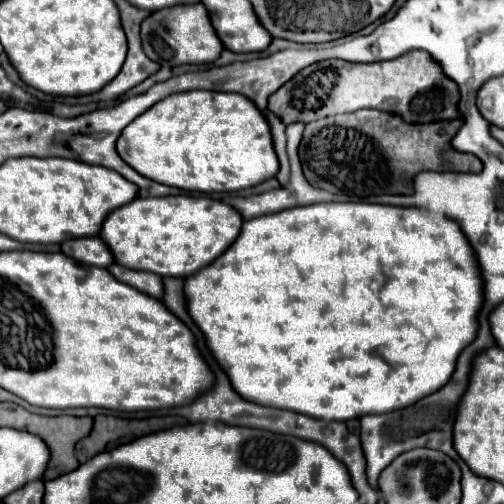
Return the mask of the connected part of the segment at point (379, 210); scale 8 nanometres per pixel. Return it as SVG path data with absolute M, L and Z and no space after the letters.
M314 203L248 219L232 247L228 247L228 251L212 265L190 275L184 285L190 317L206 335L210 351L228 373L232 387L244 399L258 405L292 409L324 421L348 421L370 413L404 409L444 387L456 369L458 355L476 339L476 311L480 311L480 299L484 299L480 291L484 291L484 279L480 279L480 267L476 267L476 253L468 239L464 239L458 223L436 215L430 209L378 203Z

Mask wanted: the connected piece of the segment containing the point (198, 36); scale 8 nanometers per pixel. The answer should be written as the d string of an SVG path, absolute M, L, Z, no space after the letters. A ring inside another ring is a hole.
M202 3L168 7L164 11L154 11L142 23L142 49L148 59L156 61L158 65L204 65L214 63L224 49L216 31L208 19L208 11Z

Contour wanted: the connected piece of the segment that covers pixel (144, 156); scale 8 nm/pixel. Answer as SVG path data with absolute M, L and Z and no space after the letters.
M174 93L136 117L122 131L116 149L140 175L200 193L248 189L280 171L264 113L240 93Z

